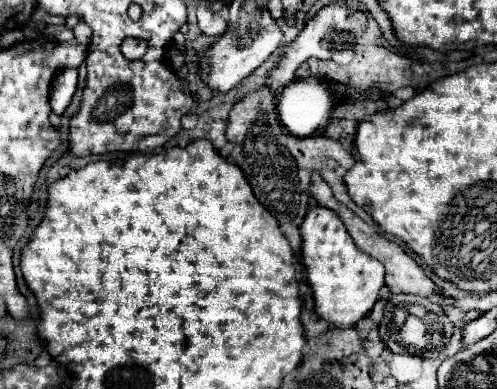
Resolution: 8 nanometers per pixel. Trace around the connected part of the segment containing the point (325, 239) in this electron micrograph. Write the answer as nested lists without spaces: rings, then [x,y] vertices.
[[[313,206],[307,212],[301,224],[301,238],[301,256],[307,270],[307,282],[313,288],[317,316],[335,328],[355,326],[379,300],[379,290],[385,286],[383,264],[361,252],[339,216],[323,206]]]

